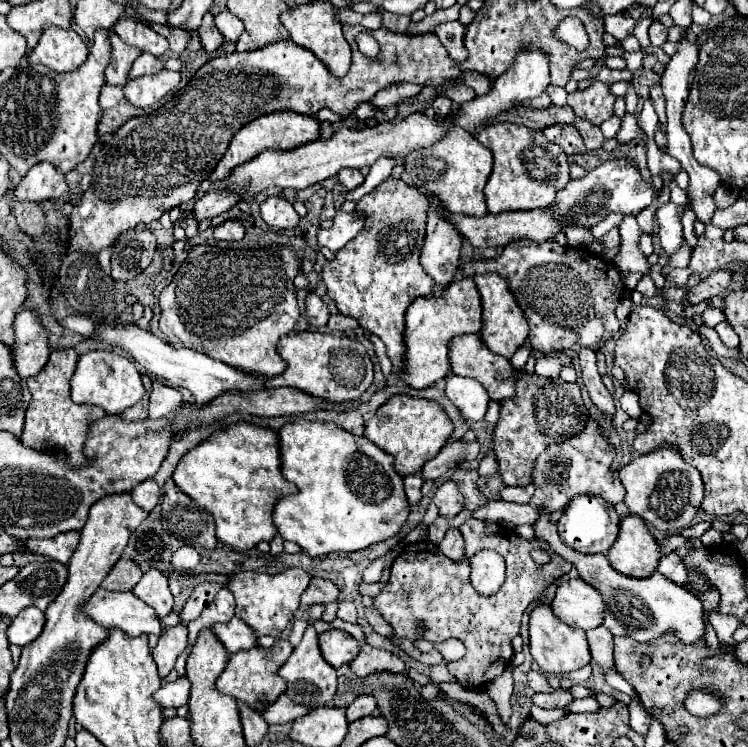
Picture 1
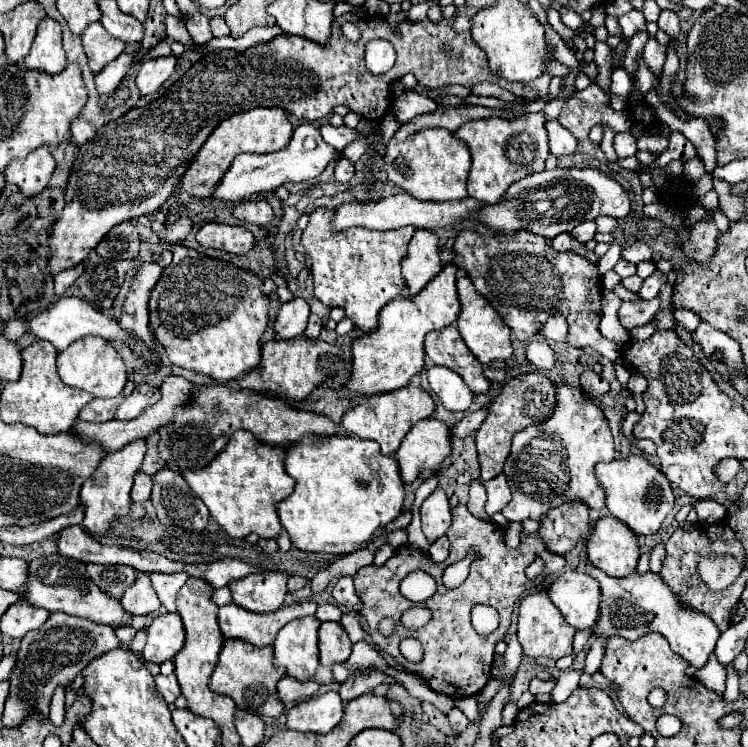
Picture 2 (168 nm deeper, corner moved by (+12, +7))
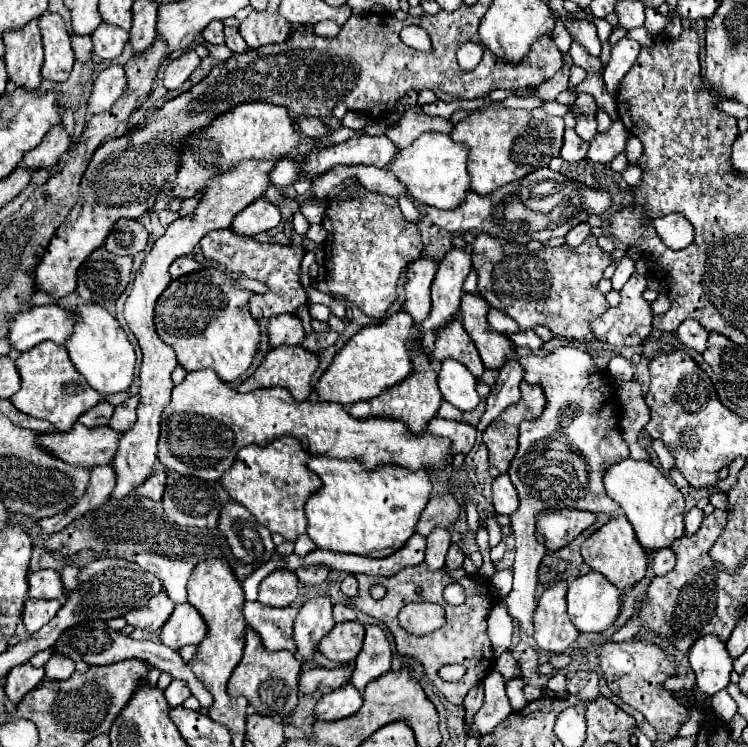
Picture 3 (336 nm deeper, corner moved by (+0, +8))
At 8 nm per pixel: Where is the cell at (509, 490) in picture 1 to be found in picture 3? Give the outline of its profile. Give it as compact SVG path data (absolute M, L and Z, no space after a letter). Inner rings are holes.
M500 474L492 482L492 502L498 514L510 516L518 508L518 492L512 486L508 474Z

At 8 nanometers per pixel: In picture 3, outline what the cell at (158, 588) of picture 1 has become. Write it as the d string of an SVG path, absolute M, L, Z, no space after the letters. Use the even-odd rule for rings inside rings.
M160 592L156 594L146 608L140 608L140 610L132 610L128 612L126 622L134 628L142 628L142 630L150 630L150 632L158 632L166 620L170 618L174 610L174 602L168 598L166 592Z

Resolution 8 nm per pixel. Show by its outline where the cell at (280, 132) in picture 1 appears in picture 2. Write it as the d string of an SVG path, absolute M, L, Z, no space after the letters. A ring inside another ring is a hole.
M250 109L244 113L234 113L232 117L224 119L224 123L220 123L214 129L214 133L208 137L208 141L202 145L198 155L192 159L188 171L180 179L180 185L190 195L210 197L212 189L218 185L220 177L226 173L226 169L230 167L232 159L238 153L246 153L246 151L248 153L274 153L274 151L280 151L288 145L292 133L294 133L294 127L288 121L288 115L284 113L284 109Z

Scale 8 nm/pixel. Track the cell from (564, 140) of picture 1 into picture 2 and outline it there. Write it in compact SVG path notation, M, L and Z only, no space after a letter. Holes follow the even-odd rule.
M556 119L546 121L546 131L548 131L548 143L550 143L550 153L560 157L560 155L572 155L576 151L576 137L568 133Z

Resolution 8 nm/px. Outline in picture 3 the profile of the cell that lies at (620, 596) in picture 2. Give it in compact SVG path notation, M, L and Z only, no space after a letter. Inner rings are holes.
M714 634L698 640L688 654L690 668L696 674L696 686L706 694L724 690L730 682L732 660L726 652L726 644L716 640Z

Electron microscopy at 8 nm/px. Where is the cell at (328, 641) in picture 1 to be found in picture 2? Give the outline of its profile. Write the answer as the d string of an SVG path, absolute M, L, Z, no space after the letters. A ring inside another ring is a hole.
M322 623L318 629L320 663L332 667L338 661L346 661L352 653L352 643L340 623Z

